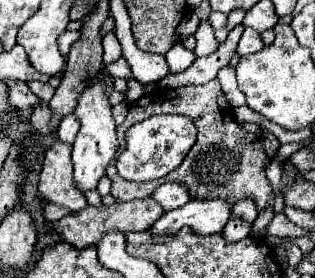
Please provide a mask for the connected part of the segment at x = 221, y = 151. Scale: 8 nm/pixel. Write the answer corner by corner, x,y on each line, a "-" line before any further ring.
210,80
204,86
186,86
186,88
156,88
154,92
142,96
138,102
132,102
128,108
126,120
116,126
118,132
119,149
116,157
123,152
126,147
126,136
124,132
136,124
142,122
148,116
160,114
186,114
190,118
198,118
198,140
196,144
188,150
184,162
166,174
160,180
150,180
150,182
130,182
124,180
118,172
116,166
110,164
106,176
112,182
112,196
116,200
128,202
128,200
138,200
138,198
148,198
160,184
164,182
178,182
182,184
188,194
194,200
206,200
206,198
226,198
230,204
236,204
244,198
250,198
256,202
258,212
264,212
268,206
272,206
274,200
274,188
270,180
266,178
266,166
268,166
268,154
264,150
264,144
258,136
246,132
234,118
232,106
224,98
224,92
220,88
218,80

